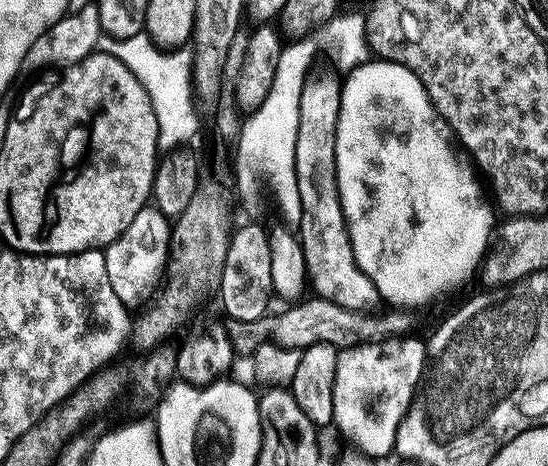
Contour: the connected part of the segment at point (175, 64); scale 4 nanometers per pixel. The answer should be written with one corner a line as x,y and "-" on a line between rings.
144,31
127,39
115,39
101,33
96,40
96,52
111,54
139,79
140,85
147,91
151,99
152,109
155,110
156,124
159,126
157,145
160,149
180,147
189,142
197,130
198,113
191,84
191,55
188,49
174,49
164,52
158,48

